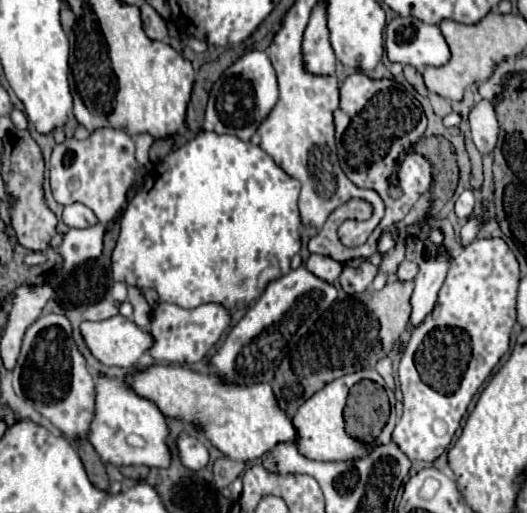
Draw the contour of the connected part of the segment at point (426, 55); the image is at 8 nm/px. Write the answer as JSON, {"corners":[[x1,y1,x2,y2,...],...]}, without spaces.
{"corners":[[397,16,385,26,385,54,389,62,399,62,399,64,409,64,417,70,423,70,423,66,443,66,449,58,447,42,443,34,439,34,439,26,435,24,425,24,419,22,417,18,403,18]]}

